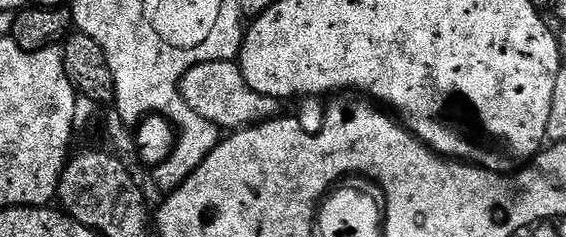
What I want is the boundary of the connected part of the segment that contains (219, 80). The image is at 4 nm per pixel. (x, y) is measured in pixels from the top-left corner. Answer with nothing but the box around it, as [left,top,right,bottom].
[179,61,280,132]

